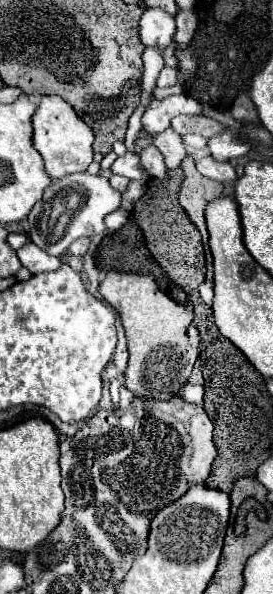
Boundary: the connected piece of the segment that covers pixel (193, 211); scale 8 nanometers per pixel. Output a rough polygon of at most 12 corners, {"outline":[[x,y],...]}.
{"outline":[[189,155],[183,161],[179,203],[203,237],[209,239],[203,209],[221,197],[223,185],[203,177]]}

